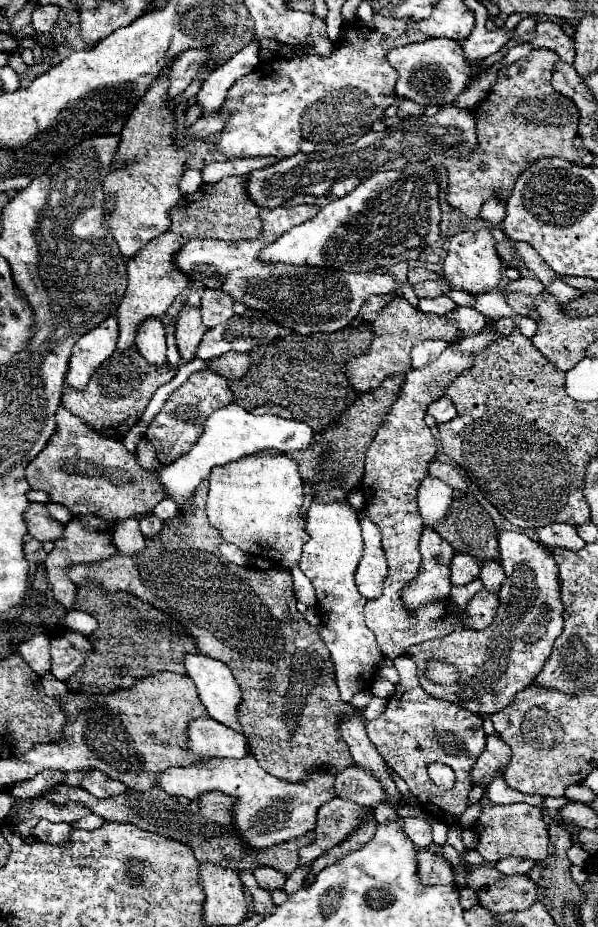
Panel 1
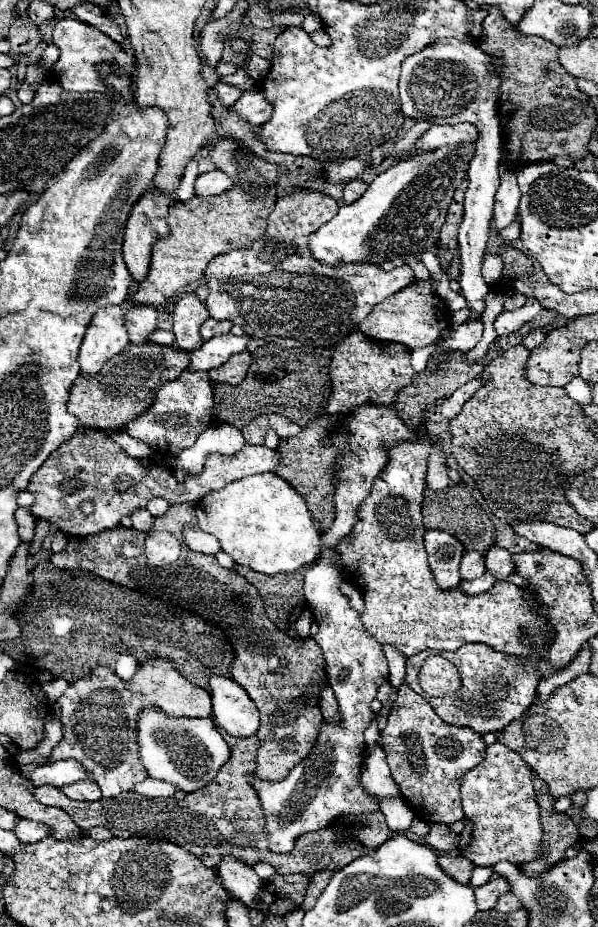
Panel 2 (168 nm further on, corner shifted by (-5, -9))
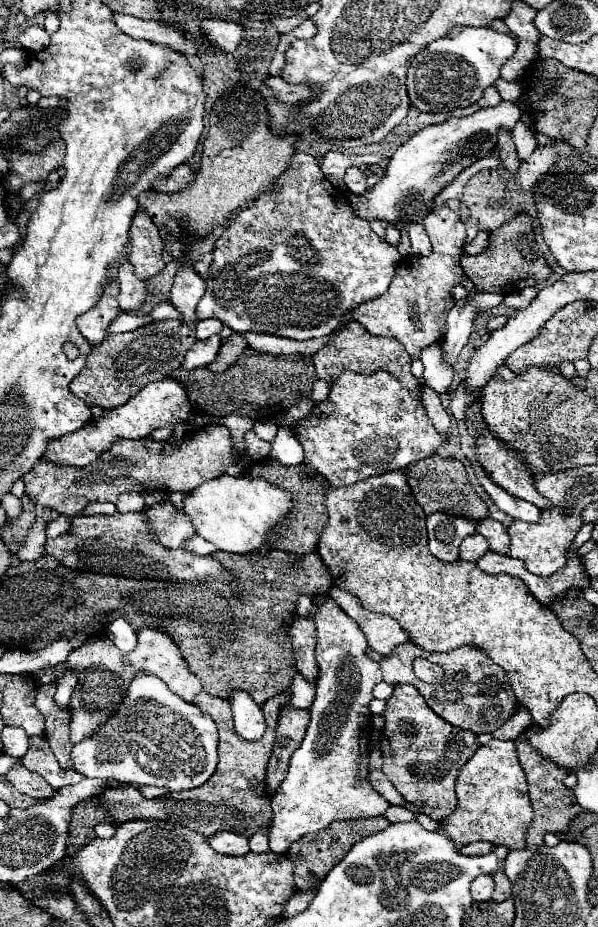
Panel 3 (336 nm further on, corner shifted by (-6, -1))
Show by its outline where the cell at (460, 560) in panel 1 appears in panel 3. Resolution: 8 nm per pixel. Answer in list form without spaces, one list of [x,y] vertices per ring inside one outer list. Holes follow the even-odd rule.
[[[473,533],[467,539],[463,539],[463,543],[461,543],[461,559],[479,561],[485,555],[487,549],[489,549],[487,539],[483,535],[479,535],[479,533]]]

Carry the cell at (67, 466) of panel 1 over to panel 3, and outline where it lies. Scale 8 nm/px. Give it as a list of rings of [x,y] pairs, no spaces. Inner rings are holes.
[[[225,425],[207,427],[207,431],[195,431],[183,437],[183,441],[165,439],[153,441],[151,437],[129,441],[121,439],[113,443],[107,455],[101,455],[95,465],[87,467],[59,467],[51,463],[35,463],[35,467],[23,475],[27,495],[45,505],[55,509],[63,515],[79,515],[89,501],[111,501],[115,503],[117,497],[125,491],[139,491],[141,495],[149,491],[193,491],[201,483],[221,477],[225,469],[235,461],[235,451],[231,443],[229,429]]]

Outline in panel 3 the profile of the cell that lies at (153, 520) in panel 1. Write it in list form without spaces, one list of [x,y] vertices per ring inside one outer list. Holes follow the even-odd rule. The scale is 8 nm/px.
[[[129,491],[129,493],[123,493],[119,495],[117,503],[115,503],[117,511],[119,513],[129,513],[129,511],[143,511],[145,507],[145,501],[143,501],[143,495],[137,493],[137,491]]]

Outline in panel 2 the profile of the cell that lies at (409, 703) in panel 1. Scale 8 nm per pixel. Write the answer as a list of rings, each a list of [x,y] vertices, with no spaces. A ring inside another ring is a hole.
[[[406,681],[398,687],[398,697],[392,703],[388,725],[380,731],[386,763],[390,765],[392,779],[400,787],[404,799],[414,809],[416,817],[426,823],[446,823],[462,819],[460,779],[466,771],[482,763],[486,743],[482,735],[470,727],[446,725],[432,705],[418,693],[414,693]]]

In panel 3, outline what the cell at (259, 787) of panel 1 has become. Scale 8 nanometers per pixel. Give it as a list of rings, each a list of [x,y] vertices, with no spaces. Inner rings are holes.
[[[325,599],[325,601],[321,603],[319,611],[313,615],[313,619],[315,619],[315,627],[317,627],[315,659],[317,659],[317,665],[319,665],[319,679],[315,681],[315,701],[313,701],[313,705],[311,705],[311,709],[309,709],[311,721],[309,721],[309,725],[307,725],[305,739],[303,739],[303,743],[299,745],[299,749],[291,755],[291,763],[289,763],[287,777],[285,777],[285,781],[281,783],[281,787],[277,789],[277,793],[271,797],[273,821],[271,821],[271,831],[269,831],[269,849],[271,849],[273,853],[287,853],[287,849],[289,849],[289,845],[291,845],[293,841],[301,839],[301,837],[307,835],[307,833],[317,833],[317,831],[325,829],[327,825],[331,825],[331,823],[337,821],[337,819],[379,817],[379,815],[385,815],[385,811],[387,811],[387,807],[389,807],[389,803],[371,787],[371,783],[369,783],[369,779],[367,779],[367,775],[369,775],[369,767],[367,767],[367,765],[369,765],[369,733],[371,733],[371,729],[373,729],[373,725],[371,725],[371,711],[369,711],[369,701],[373,699],[373,695],[371,695],[373,687],[375,687],[379,681],[383,681],[381,667],[379,667],[377,661],[371,661],[371,659],[365,655],[365,651],[367,651],[369,645],[367,645],[367,639],[365,639],[363,631],[357,627],[357,623],[355,623],[351,617],[347,617],[347,613],[341,611],[341,607],[339,607],[333,599]]]

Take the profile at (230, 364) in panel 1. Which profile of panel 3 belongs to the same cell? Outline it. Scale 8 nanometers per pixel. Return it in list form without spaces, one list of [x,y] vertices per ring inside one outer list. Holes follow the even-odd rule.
[[[233,333],[229,339],[223,341],[223,347],[219,349],[219,357],[215,357],[213,363],[209,363],[211,371],[227,371],[243,353],[243,349],[247,347],[245,339],[239,333]]]

